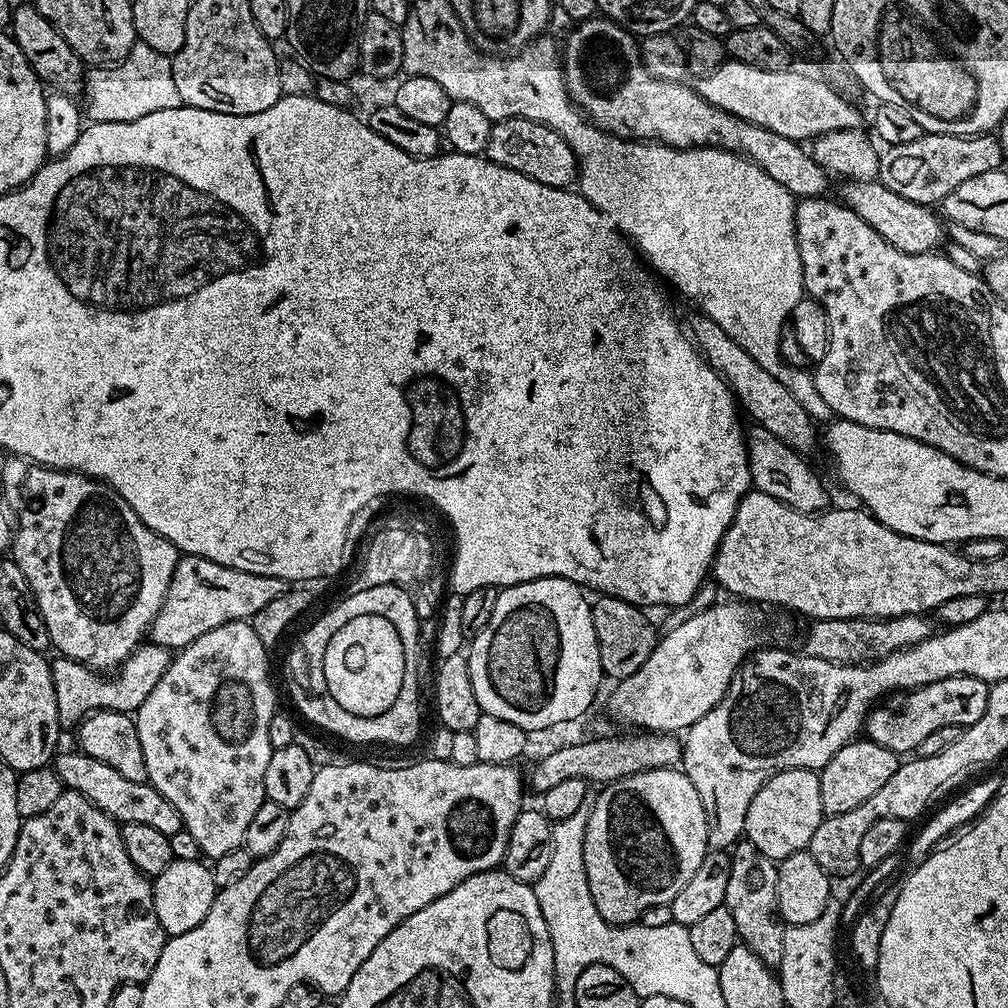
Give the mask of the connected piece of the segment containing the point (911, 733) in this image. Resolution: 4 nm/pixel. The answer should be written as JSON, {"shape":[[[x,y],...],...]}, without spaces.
{"shape":[[[951,676],[942,682],[930,682],[921,688],[913,688],[904,695],[883,697],[869,712],[863,731],[867,739],[878,746],[886,746],[886,750],[897,754],[911,753],[918,742],[923,742],[941,726],[967,726],[978,722],[978,718],[986,714],[989,687],[987,680],[979,680],[973,676]]]}

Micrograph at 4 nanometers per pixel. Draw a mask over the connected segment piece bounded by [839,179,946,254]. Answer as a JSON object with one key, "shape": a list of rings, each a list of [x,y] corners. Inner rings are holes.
{"shape":[[[849,179],[840,188],[839,199],[844,207],[854,210],[858,218],[862,218],[873,228],[886,238],[898,250],[909,252],[910,254],[922,254],[923,252],[936,252],[946,240],[946,228],[941,217],[935,216],[933,209],[926,204],[910,202],[910,198],[902,198],[902,194],[894,194],[879,179],[870,181],[858,181]]]}

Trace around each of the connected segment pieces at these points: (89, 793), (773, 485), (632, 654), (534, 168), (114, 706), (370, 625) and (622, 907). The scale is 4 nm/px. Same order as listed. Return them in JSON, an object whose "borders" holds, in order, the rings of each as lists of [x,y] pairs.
{"borders":[[[[62,752],[55,757],[54,767],[65,789],[85,796],[117,824],[123,826],[142,822],[142,826],[154,826],[154,830],[162,830],[162,834],[170,838],[182,831],[184,823],[178,810],[174,810],[174,806],[170,806],[170,802],[166,802],[166,798],[162,798],[162,794],[158,794],[151,784],[130,782],[130,778],[122,778],[114,766],[106,766],[106,762],[98,762],[98,758],[90,758],[85,752]]],[[[752,426],[752,429],[749,427],[746,432],[746,439],[748,442],[748,465],[752,475],[752,488],[755,491],[770,494],[770,498],[778,498],[778,502],[782,502],[799,512],[819,514],[829,507],[827,486],[816,477],[815,470],[804,461],[807,459],[801,453],[795,452],[790,446],[786,446],[786,442],[774,438],[774,434],[770,434],[770,430],[759,426]]],[[[597,595],[591,601],[594,634],[598,638],[598,654],[600,655],[600,670],[612,682],[625,680],[638,666],[650,658],[658,639],[658,631],[647,620],[640,616],[641,609],[635,604],[626,602],[617,596]]],[[[518,115],[509,120],[495,121],[490,130],[490,142],[486,142],[483,155],[498,166],[506,166],[518,174],[526,174],[526,178],[534,178],[534,182],[542,182],[551,188],[568,188],[571,180],[575,181],[578,176],[578,161],[574,150],[565,142],[563,135],[557,129],[551,128],[540,118],[527,120],[526,117]]],[[[144,642],[137,647],[132,655],[124,659],[111,674],[105,675],[103,671],[88,668],[79,664],[77,660],[56,658],[51,661],[53,676],[54,697],[57,698],[57,714],[61,725],[79,725],[81,720],[93,712],[127,712],[135,713],[137,708],[150,698],[150,690],[162,682],[162,674],[172,664],[173,653],[167,648],[151,642]]],[[[372,616],[356,620],[332,640],[332,648],[328,648],[328,684],[336,692],[333,701],[352,708],[352,712],[380,712],[380,708],[387,708],[395,688],[400,688],[400,640],[383,620],[372,620]]],[[[679,767],[655,768],[615,780],[599,789],[600,797],[593,799],[584,831],[584,865],[586,882],[598,906],[598,914],[607,924],[631,924],[650,906],[671,904],[678,894],[694,878],[694,870],[702,866],[702,858],[710,851],[706,810],[702,810],[702,798],[694,790],[694,782]]]]}

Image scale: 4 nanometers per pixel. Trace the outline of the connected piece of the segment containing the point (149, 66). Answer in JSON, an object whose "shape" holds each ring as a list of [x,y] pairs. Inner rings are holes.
{"shape":[[[133,44],[128,57],[119,64],[112,67],[96,66],[91,71],[89,76],[87,73],[82,84],[85,100],[83,103],[86,105],[86,116],[89,121],[97,124],[109,124],[111,120],[126,122],[137,120],[146,114],[154,114],[158,110],[181,107],[178,86],[174,86],[172,57],[163,56],[158,50],[145,44]]]}

